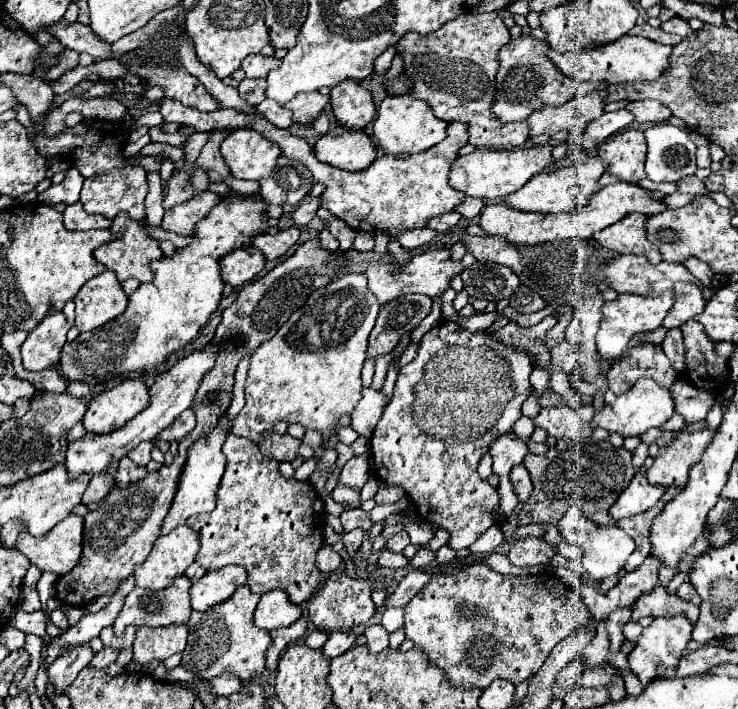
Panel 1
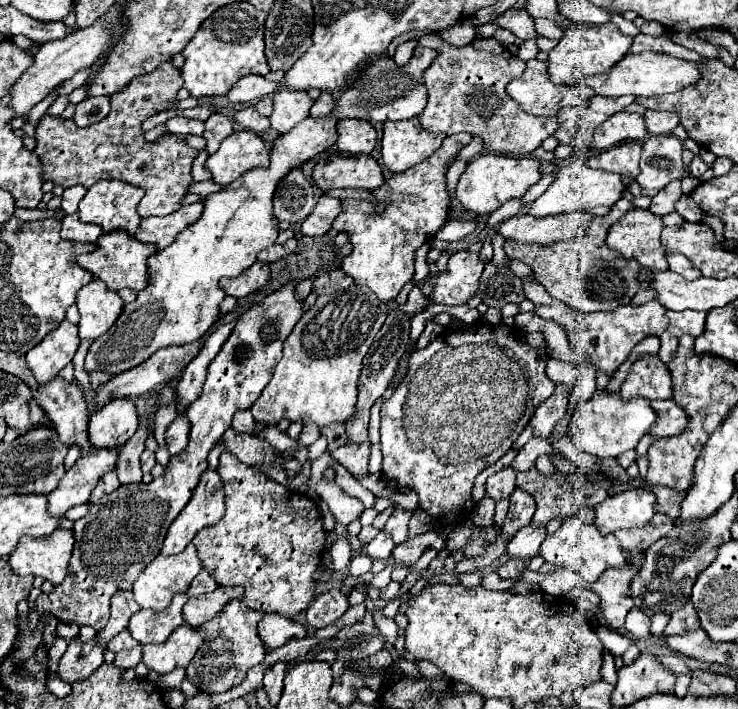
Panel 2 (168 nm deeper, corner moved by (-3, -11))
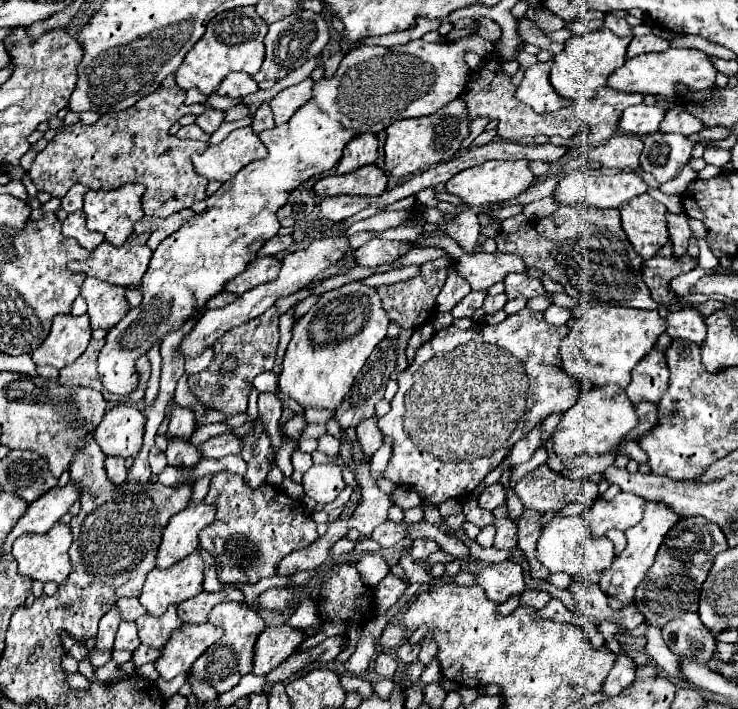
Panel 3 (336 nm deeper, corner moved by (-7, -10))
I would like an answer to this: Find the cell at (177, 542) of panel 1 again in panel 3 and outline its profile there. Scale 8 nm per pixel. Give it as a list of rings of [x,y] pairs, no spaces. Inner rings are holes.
[[[198,552],[166,570],[154,568],[140,594],[142,606],[152,616],[162,616],[170,604],[180,604],[202,592],[204,562]]]

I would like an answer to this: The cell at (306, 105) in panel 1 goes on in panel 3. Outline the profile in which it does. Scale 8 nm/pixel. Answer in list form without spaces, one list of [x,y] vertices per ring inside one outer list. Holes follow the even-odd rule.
[[[302,80],[300,84],[294,84],[290,88],[284,88],[280,90],[272,100],[270,100],[270,108],[274,112],[274,120],[276,120],[276,126],[280,124],[286,124],[292,114],[302,106],[306,104],[310,98],[312,98],[312,80]]]

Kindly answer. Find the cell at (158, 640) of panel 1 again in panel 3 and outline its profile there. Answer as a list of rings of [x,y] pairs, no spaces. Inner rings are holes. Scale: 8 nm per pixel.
[[[210,622],[206,624],[182,624],[170,636],[162,648],[162,656],[154,662],[164,680],[172,680],[178,674],[188,674],[192,664],[222,636],[222,630]]]

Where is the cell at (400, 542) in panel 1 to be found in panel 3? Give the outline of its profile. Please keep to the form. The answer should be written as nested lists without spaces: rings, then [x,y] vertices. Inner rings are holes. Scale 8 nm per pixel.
[[[416,538],[414,542],[412,542],[412,558],[416,560],[416,562],[426,562],[426,558],[432,554],[432,552],[436,552],[436,550],[440,550],[438,548],[438,544],[434,542],[434,540],[424,540],[424,538]]]

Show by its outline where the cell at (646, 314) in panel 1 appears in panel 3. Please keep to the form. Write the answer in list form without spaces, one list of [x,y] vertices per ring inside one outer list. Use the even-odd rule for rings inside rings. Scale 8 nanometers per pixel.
[[[584,302],[572,310],[568,328],[570,332],[560,344],[562,368],[572,378],[590,386],[618,384],[626,388],[632,368],[654,348],[658,336],[666,330],[666,320],[658,314],[658,310],[634,310]]]

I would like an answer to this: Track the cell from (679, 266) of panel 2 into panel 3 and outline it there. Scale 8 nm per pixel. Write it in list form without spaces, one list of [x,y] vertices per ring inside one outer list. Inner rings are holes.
[[[666,212],[666,222],[668,222],[668,232],[670,232],[670,240],[674,244],[674,254],[682,256],[688,248],[688,242],[692,238],[692,230],[688,224],[688,216],[686,214],[672,214]]]

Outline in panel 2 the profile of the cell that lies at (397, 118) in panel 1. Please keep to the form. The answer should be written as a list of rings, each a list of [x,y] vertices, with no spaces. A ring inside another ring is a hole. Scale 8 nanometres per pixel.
[[[418,117],[408,121],[386,121],[382,137],[382,161],[392,173],[402,173],[432,157],[446,135],[420,127]]]

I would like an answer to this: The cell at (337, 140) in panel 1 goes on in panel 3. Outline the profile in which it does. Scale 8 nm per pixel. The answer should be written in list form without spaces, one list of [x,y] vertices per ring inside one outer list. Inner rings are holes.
[[[374,164],[364,166],[352,174],[344,176],[326,176],[314,184],[314,194],[320,198],[326,196],[380,196],[386,190],[386,176]]]

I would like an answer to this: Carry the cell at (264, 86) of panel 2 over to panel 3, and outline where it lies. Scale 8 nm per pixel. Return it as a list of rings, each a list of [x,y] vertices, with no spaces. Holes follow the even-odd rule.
[[[232,72],[220,82],[216,94],[220,96],[230,96],[230,98],[244,98],[248,94],[254,94],[258,90],[258,82],[254,82],[248,74],[244,72]]]

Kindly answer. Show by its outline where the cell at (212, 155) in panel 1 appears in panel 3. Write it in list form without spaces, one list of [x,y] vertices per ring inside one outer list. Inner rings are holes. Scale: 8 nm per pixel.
[[[208,108],[204,114],[196,116],[196,124],[198,124],[202,130],[206,130],[208,134],[212,134],[222,122],[224,122],[224,112],[214,110],[214,108]]]

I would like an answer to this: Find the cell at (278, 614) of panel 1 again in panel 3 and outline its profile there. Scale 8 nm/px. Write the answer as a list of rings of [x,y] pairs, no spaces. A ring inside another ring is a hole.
[[[288,624],[266,628],[254,646],[254,674],[264,676],[270,670],[278,668],[290,654],[298,650],[304,642],[304,634],[300,630],[290,628]]]

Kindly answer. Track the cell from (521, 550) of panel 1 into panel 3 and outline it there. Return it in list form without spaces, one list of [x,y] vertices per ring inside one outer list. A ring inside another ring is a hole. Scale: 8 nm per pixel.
[[[512,560],[486,566],[476,574],[476,584],[480,584],[488,598],[496,604],[506,602],[514,594],[522,594],[526,588],[522,580],[522,566]]]

